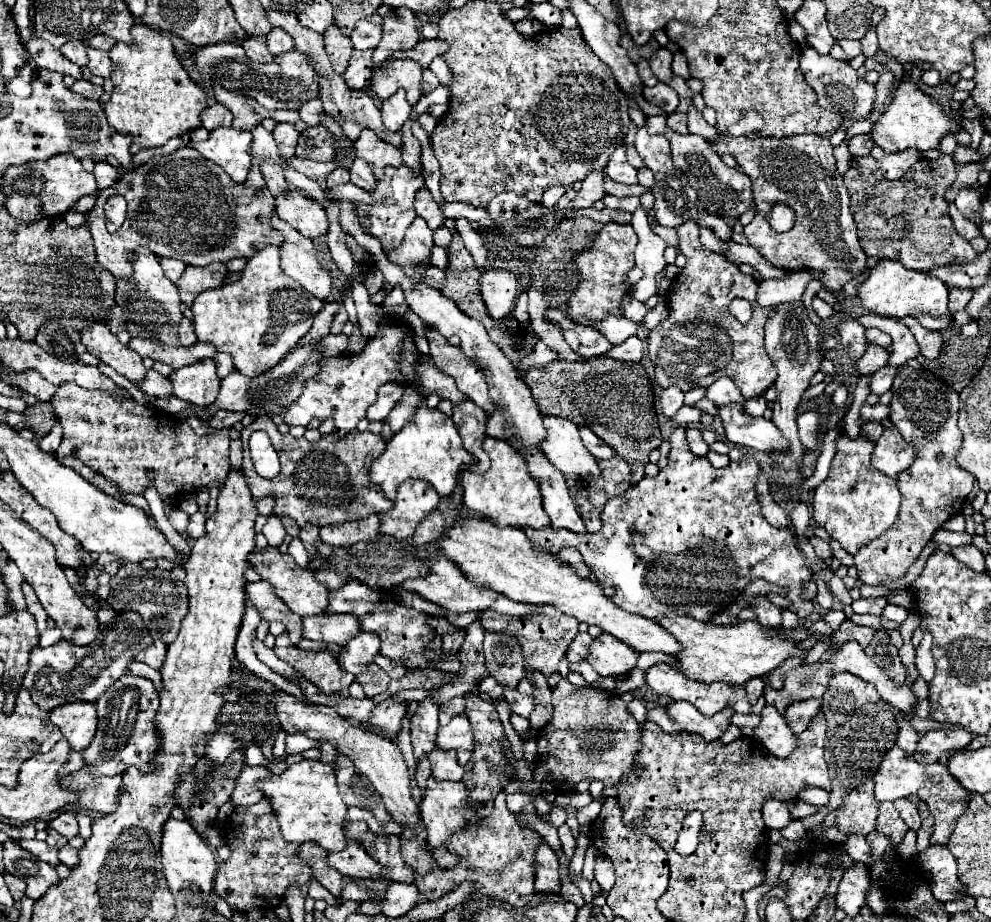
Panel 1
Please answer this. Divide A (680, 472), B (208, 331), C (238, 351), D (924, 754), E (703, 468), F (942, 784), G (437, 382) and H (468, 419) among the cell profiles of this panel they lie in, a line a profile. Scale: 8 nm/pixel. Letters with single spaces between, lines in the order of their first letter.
A E
B C
D
F
G
H

